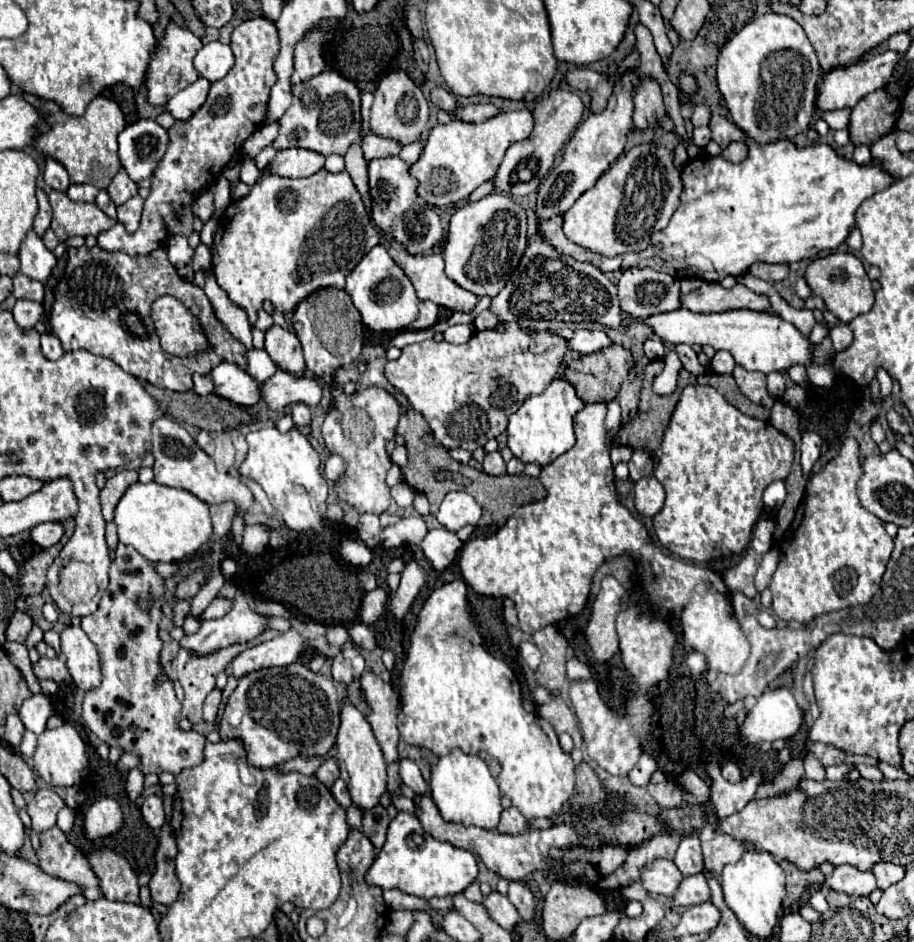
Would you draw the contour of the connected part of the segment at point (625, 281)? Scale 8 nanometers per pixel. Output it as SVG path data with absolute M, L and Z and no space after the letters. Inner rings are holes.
M629 268L617 282L621 308L635 316L681 308L679 280L651 268Z

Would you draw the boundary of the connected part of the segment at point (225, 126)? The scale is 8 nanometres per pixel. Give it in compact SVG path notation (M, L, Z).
M251 18L241 22L233 34L231 34L231 50L235 56L235 66L229 70L229 74L217 82L211 84L207 102L185 122L175 122L173 128L169 128L169 150L165 154L165 158L161 160L161 166L155 170L153 174L153 184L151 184L151 196L145 200L145 208L143 208L143 216L141 216L141 226L135 234L127 234L125 228L117 222L113 228L109 228L107 232L101 232L97 236L97 246L105 252L125 252L125 254L149 254L151 250L155 250L157 246L161 246L167 236L171 234L183 234L189 236L193 232L193 214L191 214L191 204L193 200L199 196L199 192L211 184L225 168L225 164L229 162L231 156L239 154L241 142L245 142L245 138L265 122L265 104L269 98L269 90L271 86L277 82L277 72L273 68L273 62L279 54L279 34L273 22L265 20L265 18Z

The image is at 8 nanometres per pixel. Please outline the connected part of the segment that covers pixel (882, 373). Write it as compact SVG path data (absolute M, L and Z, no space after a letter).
M877 368L877 380L879 380L880 383L881 399L883 402L887 396L891 394L893 380L891 376L887 374L885 368Z

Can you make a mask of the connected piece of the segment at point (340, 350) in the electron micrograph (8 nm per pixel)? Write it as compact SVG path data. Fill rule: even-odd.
M319 288L301 300L293 312L293 328L303 344L305 364L315 376L331 376L345 364L357 362L363 346L363 322L359 310L353 306L351 296L339 288Z

